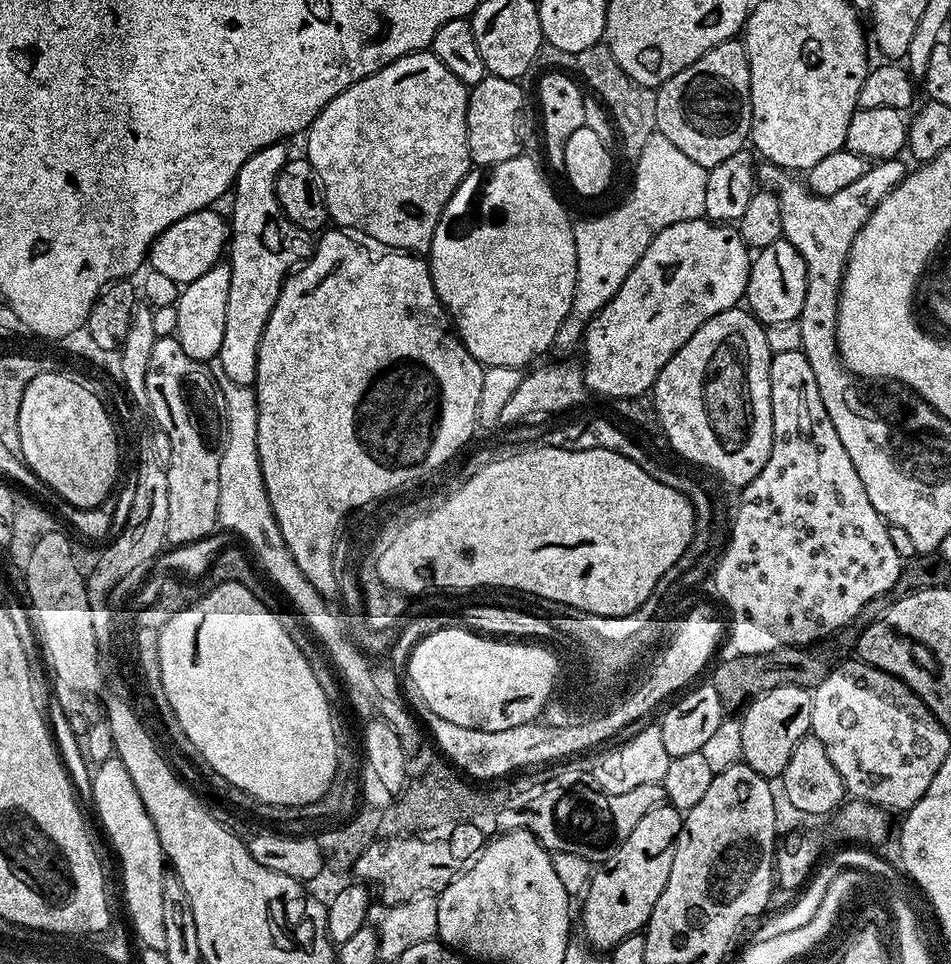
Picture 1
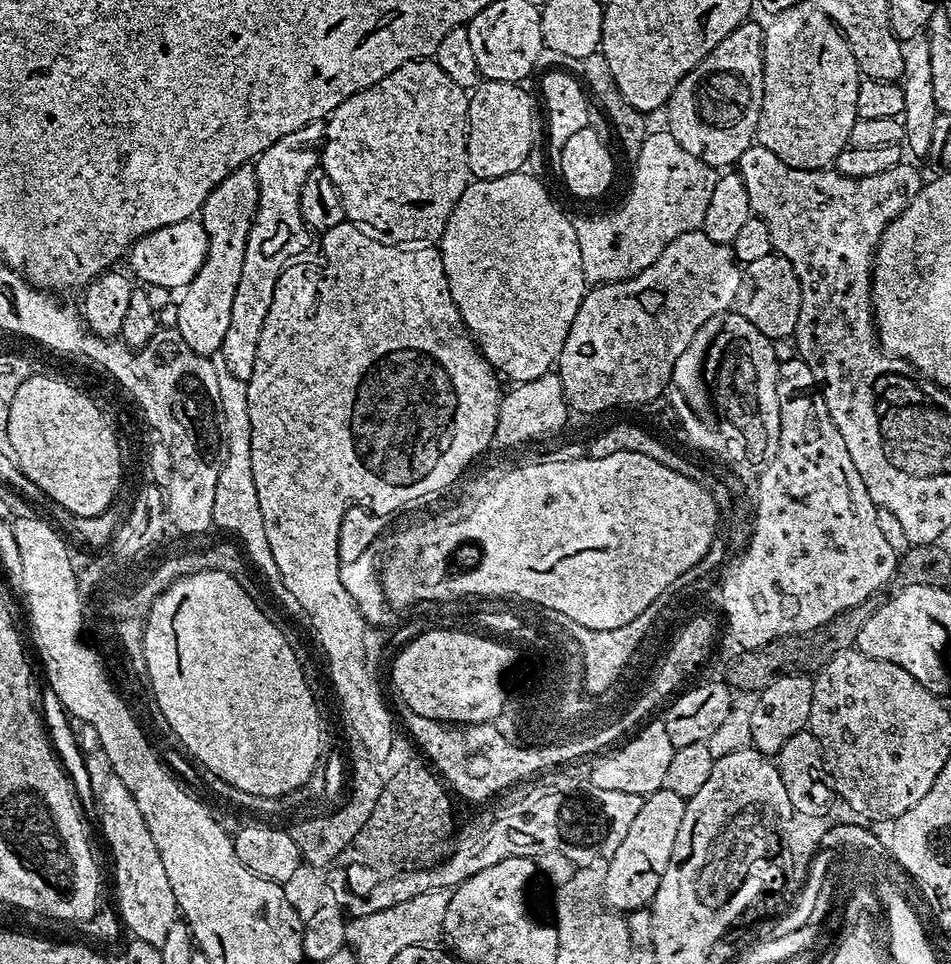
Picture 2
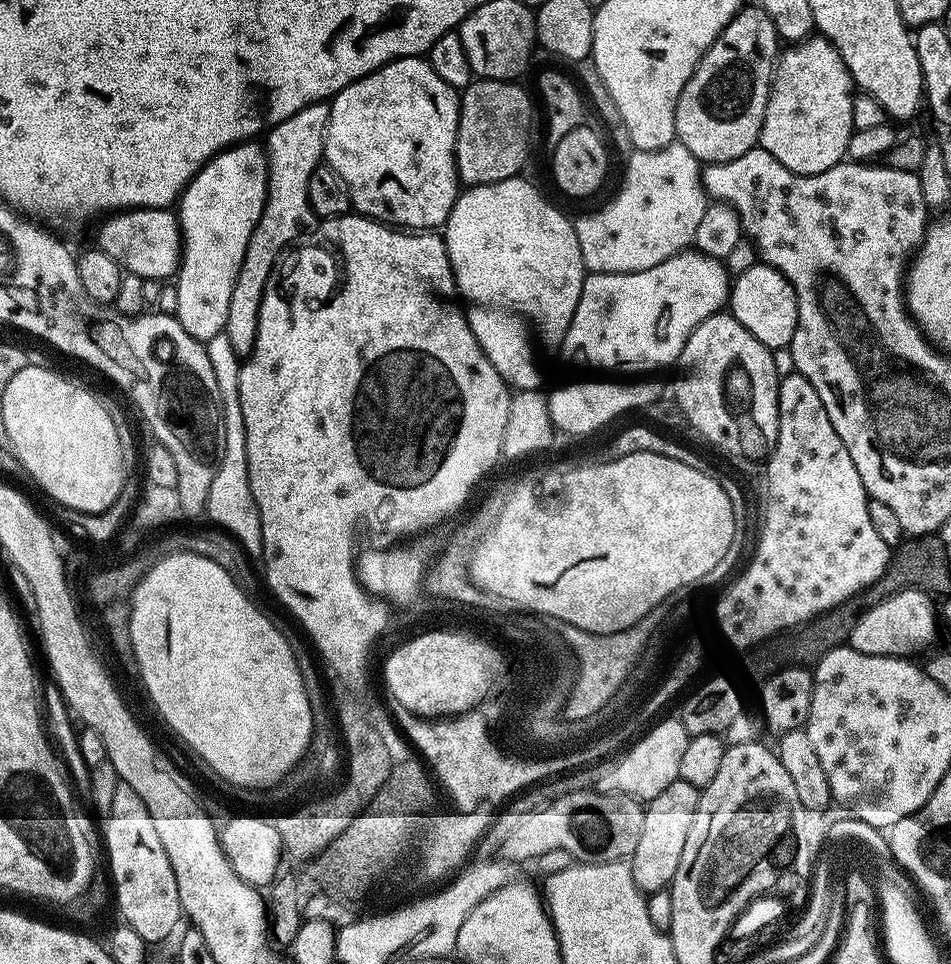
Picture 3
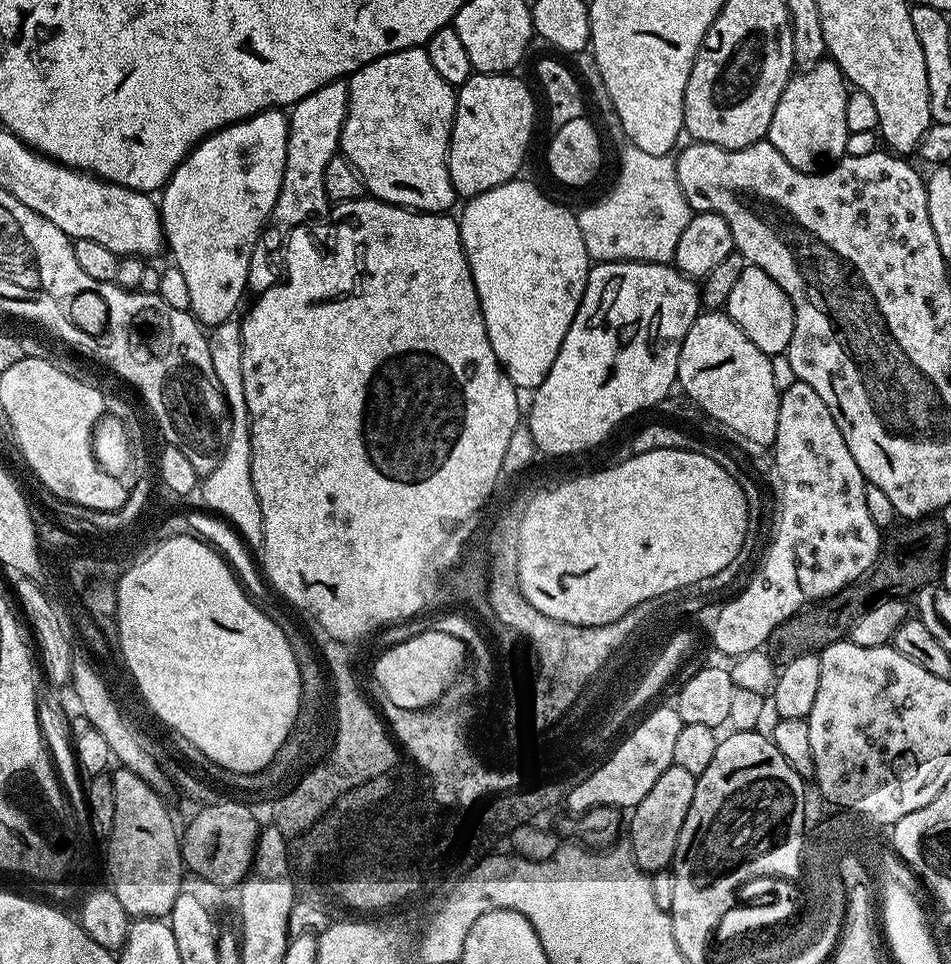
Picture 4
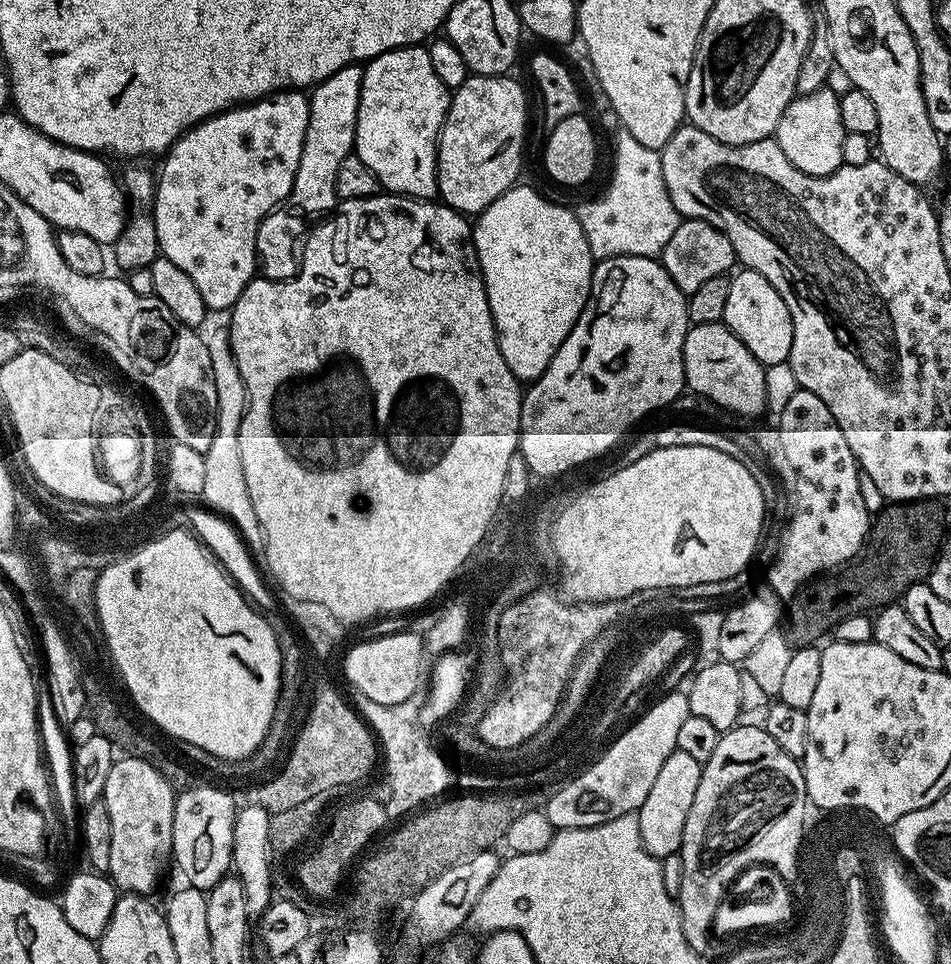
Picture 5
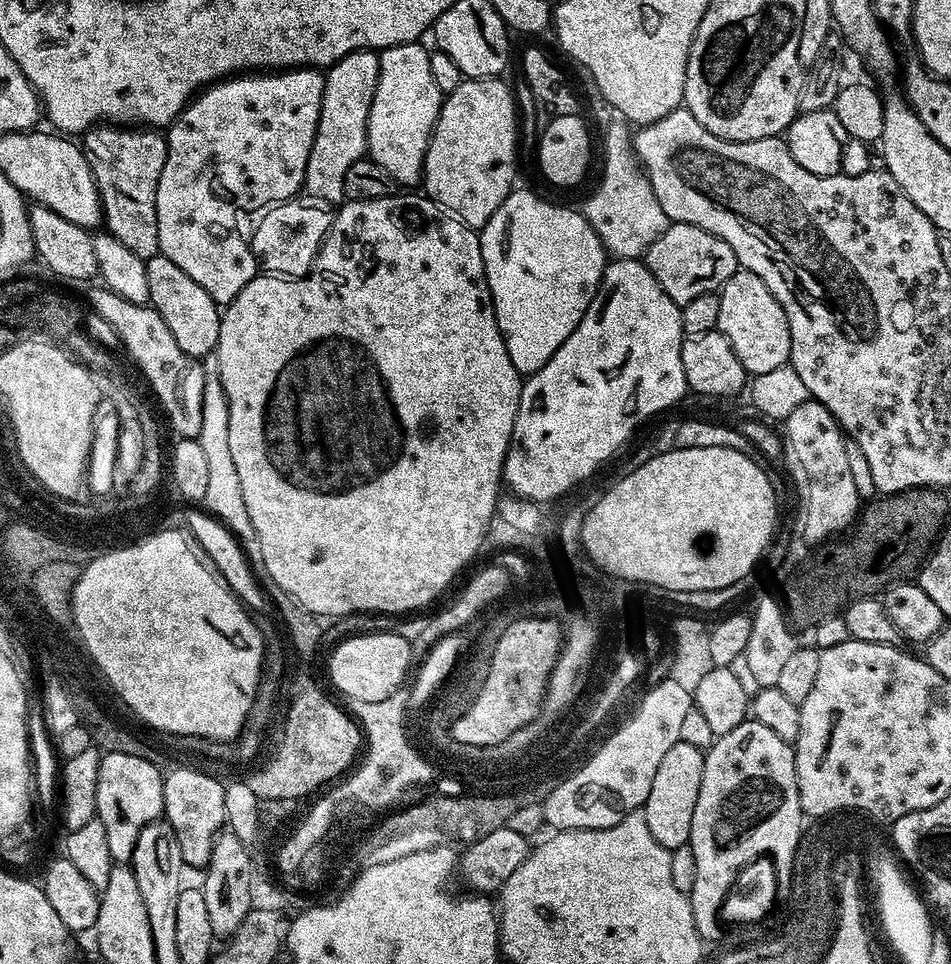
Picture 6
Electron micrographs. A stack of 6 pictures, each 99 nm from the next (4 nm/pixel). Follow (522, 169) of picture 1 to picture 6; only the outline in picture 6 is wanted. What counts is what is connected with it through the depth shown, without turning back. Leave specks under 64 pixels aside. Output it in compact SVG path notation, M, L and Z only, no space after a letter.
M520 190L512 191L504 199L502 206L498 206L498 210L490 218L490 222L486 222L486 226L479 229L479 234L480 245L482 246L482 262L486 270L486 282L492 295L492 305L498 322L498 330L502 334L502 338L506 342L506 350L510 354L510 362L521 374L531 374L542 370L542 366L546 366L546 362L550 362L550 358L554 358L554 354L562 346L562 342L566 342L566 338L570 338L570 334L574 334L578 322L582 322L582 318L586 314L588 303L596 297L606 263L604 244L590 226L590 222L584 217L583 211L576 209L575 212L572 208L551 204L550 201L543 200L542 197L535 196L532 192L520 192Z

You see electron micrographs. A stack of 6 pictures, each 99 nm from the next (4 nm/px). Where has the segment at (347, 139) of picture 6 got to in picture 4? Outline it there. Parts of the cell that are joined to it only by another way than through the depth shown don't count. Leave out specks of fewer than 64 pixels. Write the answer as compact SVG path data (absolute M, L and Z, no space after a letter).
M343 79L332 80L326 86L314 90L314 94L306 94L306 98L291 105L288 116L286 170L283 171L282 188L272 215L285 228L299 227L310 219L319 217L316 216L318 214L324 216L329 213L330 201L323 175L330 158L337 155L340 147L340 131L347 109L348 85Z

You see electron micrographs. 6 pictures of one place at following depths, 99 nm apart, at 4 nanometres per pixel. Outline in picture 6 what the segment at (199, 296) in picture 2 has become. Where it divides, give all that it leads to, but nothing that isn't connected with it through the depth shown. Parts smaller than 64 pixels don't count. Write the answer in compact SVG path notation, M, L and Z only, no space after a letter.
M290 68L287 70L268 70L263 74L240 74L235 78L225 78L201 91L192 99L180 115L172 121L166 132L168 141L168 157L166 166L162 166L162 178L158 178L158 194L156 195L156 209L158 210L158 242L160 255L170 258L174 266L186 270L210 298L218 306L226 306L238 293L247 286L248 282L258 274L256 257L252 254L251 243L236 233L236 208L248 212L251 208L263 209L265 206L275 206L281 201L295 197L304 186L307 159L310 158L311 147L314 146L314 134L318 130L318 118L322 110L322 90L324 89L323 71L315 68Z

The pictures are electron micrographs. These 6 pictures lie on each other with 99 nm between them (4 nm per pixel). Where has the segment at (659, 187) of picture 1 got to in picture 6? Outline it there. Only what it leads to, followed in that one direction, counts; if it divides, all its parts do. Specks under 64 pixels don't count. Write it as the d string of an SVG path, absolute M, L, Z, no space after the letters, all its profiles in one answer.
M613 122L603 133L604 177L601 178L596 193L582 205L582 211L604 244L605 253L616 258L640 258L652 245L654 238L658 238L668 229L670 221L666 210L662 210L662 202L658 202L644 169L640 167L640 162L636 159L634 136L631 131L628 133L627 127L629 128L627 123Z

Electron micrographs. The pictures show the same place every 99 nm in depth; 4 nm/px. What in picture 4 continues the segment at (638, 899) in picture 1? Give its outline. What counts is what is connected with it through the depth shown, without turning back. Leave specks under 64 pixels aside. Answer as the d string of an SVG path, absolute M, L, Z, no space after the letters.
M671 764L668 769L654 782L650 788L650 794L638 802L630 816L630 828L632 824L632 844L634 849L634 859L645 872L655 874L665 871L676 858L676 847L682 826L686 822L686 814L690 810L690 802L694 802L694 790L696 789L696 776L690 774L690 770L682 770L682 766Z

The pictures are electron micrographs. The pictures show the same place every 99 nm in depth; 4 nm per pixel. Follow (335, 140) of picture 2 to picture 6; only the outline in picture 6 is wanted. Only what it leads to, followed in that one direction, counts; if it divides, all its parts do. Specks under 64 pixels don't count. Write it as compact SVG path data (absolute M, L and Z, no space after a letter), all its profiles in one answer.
M399 44L379 53L378 86L374 102L370 102L367 155L400 186L421 183L426 150L442 103L442 93L430 70L429 49L422 45Z

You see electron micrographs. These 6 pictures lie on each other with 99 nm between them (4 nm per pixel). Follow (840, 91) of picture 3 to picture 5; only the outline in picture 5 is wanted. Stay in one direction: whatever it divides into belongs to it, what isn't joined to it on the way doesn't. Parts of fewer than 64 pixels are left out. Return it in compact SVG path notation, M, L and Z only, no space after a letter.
M825 86L814 94L797 95L790 106L786 106L774 133L776 144L782 146L782 154L786 154L798 170L811 176L828 176L844 163L842 142L845 131L840 121L840 96L830 89Z

